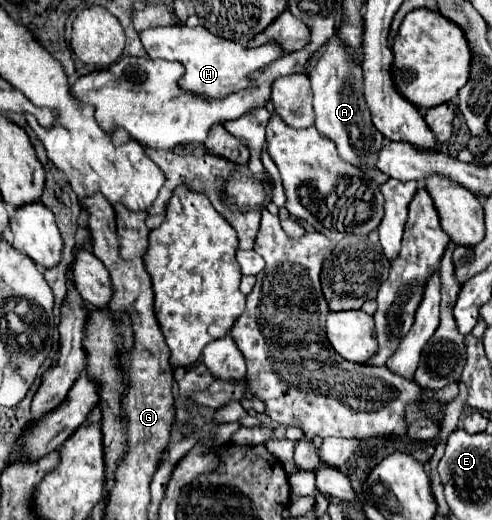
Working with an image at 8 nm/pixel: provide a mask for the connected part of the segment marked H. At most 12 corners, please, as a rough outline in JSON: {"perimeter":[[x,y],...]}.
{"perimeter":[[201,26],[139,32],[151,60],[185,66],[179,86],[207,100],[253,86],[283,56]]}

